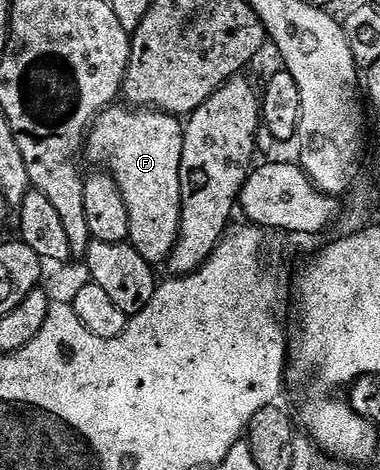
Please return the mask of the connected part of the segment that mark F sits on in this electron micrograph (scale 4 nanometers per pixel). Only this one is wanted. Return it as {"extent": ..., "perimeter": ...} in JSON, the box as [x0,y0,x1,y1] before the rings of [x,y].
{"extent":[86,105,184,264],"perimeter":[[[113,105],[104,111],[92,123],[86,135],[86,154],[96,162],[105,162],[107,173],[118,184],[122,192],[122,200],[126,204],[126,212],[130,216],[130,232],[128,242],[153,264],[167,263],[170,252],[178,240],[180,217],[182,216],[182,184],[180,169],[182,168],[182,144],[184,143],[184,126],[175,114],[166,114],[162,110],[151,108],[129,108],[127,105]]]}

